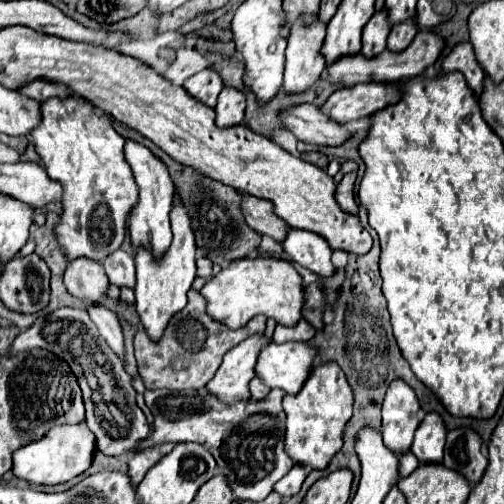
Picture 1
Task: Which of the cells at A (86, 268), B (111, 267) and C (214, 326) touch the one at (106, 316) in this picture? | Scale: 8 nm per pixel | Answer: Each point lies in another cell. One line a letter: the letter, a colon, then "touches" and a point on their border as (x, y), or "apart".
A: touches (97, 304)
B: apart
C: touches (115, 314)

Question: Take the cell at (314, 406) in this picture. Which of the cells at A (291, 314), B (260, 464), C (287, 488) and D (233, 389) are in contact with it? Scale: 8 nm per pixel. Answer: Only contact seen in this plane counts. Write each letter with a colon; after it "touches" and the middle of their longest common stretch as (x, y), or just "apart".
A: apart
B: touches (285, 430)
C: touches (301, 466)
D: apart

